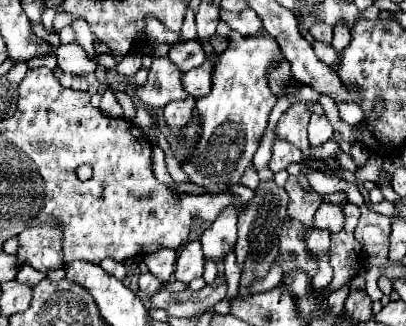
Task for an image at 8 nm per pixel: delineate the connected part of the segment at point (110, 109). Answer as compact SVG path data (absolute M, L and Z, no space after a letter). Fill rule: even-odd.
M106 89L102 95L99 109L104 115L114 115L114 117L122 117L122 107L118 105L112 89Z

